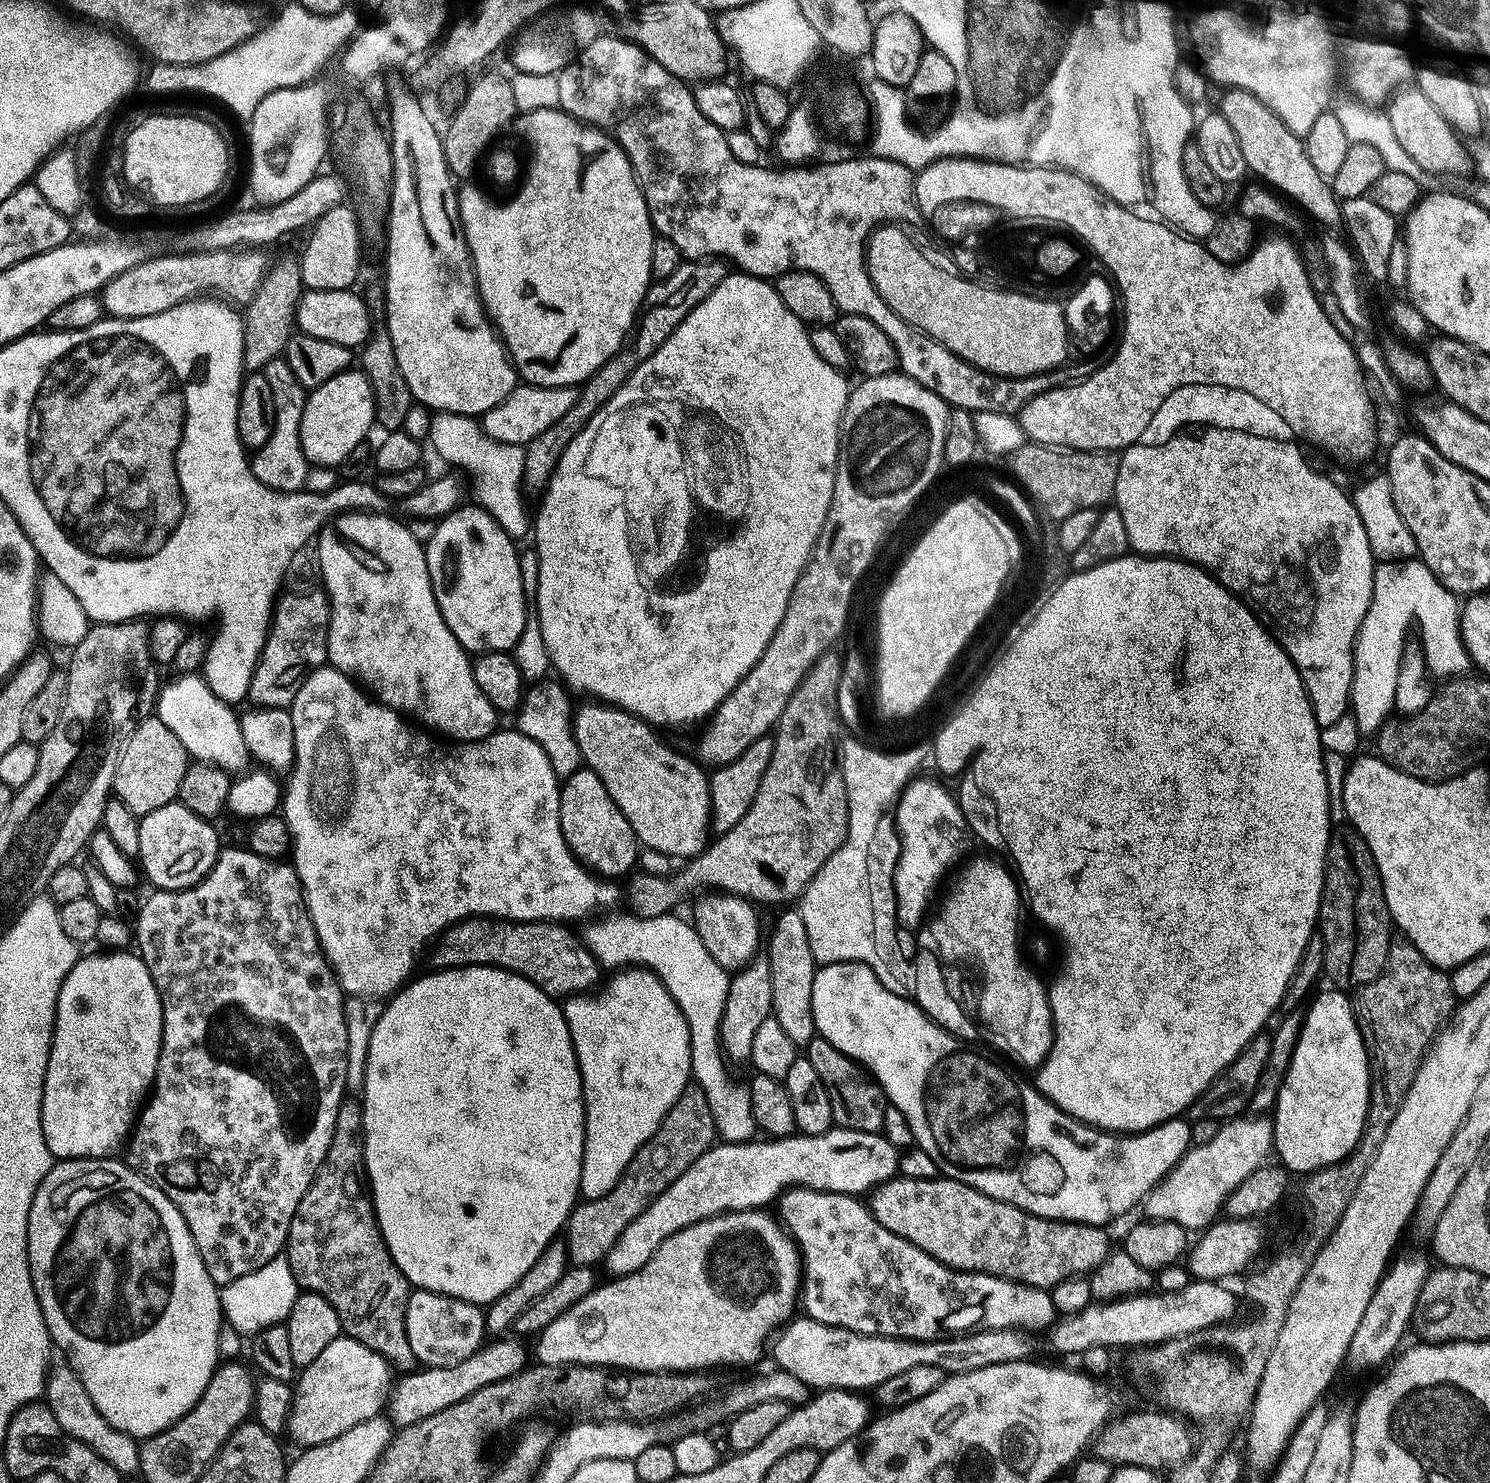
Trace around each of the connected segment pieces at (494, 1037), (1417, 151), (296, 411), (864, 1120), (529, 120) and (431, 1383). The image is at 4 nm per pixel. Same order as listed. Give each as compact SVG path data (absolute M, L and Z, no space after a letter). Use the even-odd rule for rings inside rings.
M450 968L447 970L433 971L433 976L421 975L413 979L403 990L391 997L392 1004L383 1009L376 1021L373 1030L373 1040L370 1044L369 1061L366 1062L365 1086L362 1093L362 1105L364 1113L364 1158L363 1171L366 1173L366 1183L370 1189L372 1204L376 1208L376 1221L380 1232L384 1235L386 1246L392 1255L392 1261L402 1270L413 1289L422 1292L437 1292L450 1298L458 1298L462 1302L491 1306L496 1300L511 1293L511 1288L516 1288L532 1272L532 1267L544 1256L544 1251L552 1244L556 1235L565 1231L566 1225L572 1218L573 1212L578 1207L581 1199L580 1179L582 1178L582 1162L584 1161L584 1083L580 1077L580 1064L576 1061L576 1047L572 1041L572 1035L568 1029L568 1023L564 1017L563 1007L553 997L544 993L534 982L530 982L524 976L514 972L507 972L505 968ZM416 1016L428 1016L428 1024L416 1024Z
M1408 86L1401 89L1392 96L1388 108L1390 110L1387 109L1386 115L1394 128L1396 137L1406 153L1426 172L1441 178L1447 178L1447 176L1464 178L1471 174L1474 162L1460 142L1461 137L1452 124L1442 118L1434 102L1426 98L1418 88Z
M287 359L275 360L266 370L270 378L270 386L274 390L274 406L276 407L276 421L274 422L274 434L266 446L255 453L251 461L252 473L266 487L275 492L295 494L305 491L310 465L304 447L302 446L302 414L309 398L309 393L294 378Z
M822 1038L810 1041L806 1049L806 1059L818 1070L818 1076L822 1078L830 1094L830 1102L834 1106L836 1124L839 1127L883 1133L890 1101L880 1083L871 1074L846 1054L842 1054L842 1050L830 1046L830 1042Z
M559 110L523 113L516 117L514 132L517 132L532 147L532 169L529 172L527 169L526 179L520 189L520 200L516 200L516 204L512 204L512 208L508 208L504 212L496 212L496 208L491 208L491 206L468 208L470 187L461 187L458 192L460 223L464 226L464 237L468 239L468 248L472 251L472 264L476 268L476 285L480 287L480 301L484 304L484 311L487 312L488 319L500 333L500 339L503 340L508 355L512 358L512 363L518 369L519 379L524 384L533 384L539 388L583 386L595 372L611 365L612 359L624 347L628 333L632 331L641 315L644 297L647 296L648 289L654 283L650 270L650 258L652 257L652 247L658 236L652 227L652 215L648 209L644 191L641 190L640 184L636 180L630 158L622 150L615 135L594 128L591 124L583 124L581 120L575 120L573 116L567 116L565 112ZM549 299L550 312L544 312L542 302Z
M507 1339L493 1341L480 1349L466 1362L449 1365L446 1368L424 1368L417 1372L403 1375L395 1383L386 1406L389 1421L403 1429L422 1420L426 1420L478 1393L494 1383L509 1379ZM420 1372L420 1373L419 1373Z

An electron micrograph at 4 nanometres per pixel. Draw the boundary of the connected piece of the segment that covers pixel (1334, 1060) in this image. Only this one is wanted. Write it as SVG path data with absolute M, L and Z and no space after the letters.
M1321 991L1311 1001L1312 1009L1309 1010L1308 1017L1303 1017L1300 1041L1296 1053L1292 1055L1292 1069L1288 1071L1280 1096L1276 1099L1276 1152L1280 1155L1279 1163L1292 1174L1318 1173L1347 1160L1359 1147L1365 1129L1369 1126L1371 1106L1374 1102L1374 1064L1370 1059L1370 1051L1364 1042L1363 1034L1356 1024L1353 1001L1343 991L1331 991Z

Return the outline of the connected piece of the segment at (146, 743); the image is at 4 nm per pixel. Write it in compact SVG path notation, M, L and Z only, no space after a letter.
M159 718L152 720L141 719L137 723L131 738L124 743L121 750L121 760L116 769L116 787L114 796L117 801L124 804L130 814L143 818L154 814L154 810L162 810L162 806L177 803L180 787L190 767L190 757L186 746L178 740L174 730L170 730Z

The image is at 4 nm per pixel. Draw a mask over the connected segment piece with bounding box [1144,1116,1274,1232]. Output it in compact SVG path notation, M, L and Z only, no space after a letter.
M1243 1116L1227 1121L1221 1125L1218 1135L1213 1141L1190 1148L1179 1166L1147 1197L1144 1204L1146 1216L1151 1220L1178 1222L1189 1232L1208 1227L1215 1220L1216 1215L1221 1215L1229 1197L1240 1184L1269 1161L1267 1158L1271 1154L1273 1146L1274 1126L1267 1117Z

